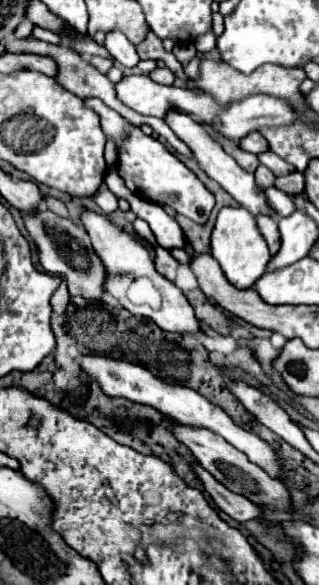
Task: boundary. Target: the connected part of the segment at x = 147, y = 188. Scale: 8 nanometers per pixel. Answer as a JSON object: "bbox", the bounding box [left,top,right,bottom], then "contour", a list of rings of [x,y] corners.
{"bbox":[82,98,214,224],"contour":[[[86,98],[82,102],[86,106],[92,106],[92,110],[100,116],[102,132],[110,140],[114,140],[114,144],[118,148],[118,174],[130,192],[134,192],[136,196],[140,196],[144,200],[166,204],[166,206],[174,208],[178,214],[184,214],[198,224],[206,222],[210,210],[214,208],[214,196],[196,178],[196,174],[192,170],[188,170],[174,154],[170,154],[162,142],[158,142],[152,136],[146,136],[140,128],[126,124],[124,118],[116,110],[108,108],[102,100]]]}

